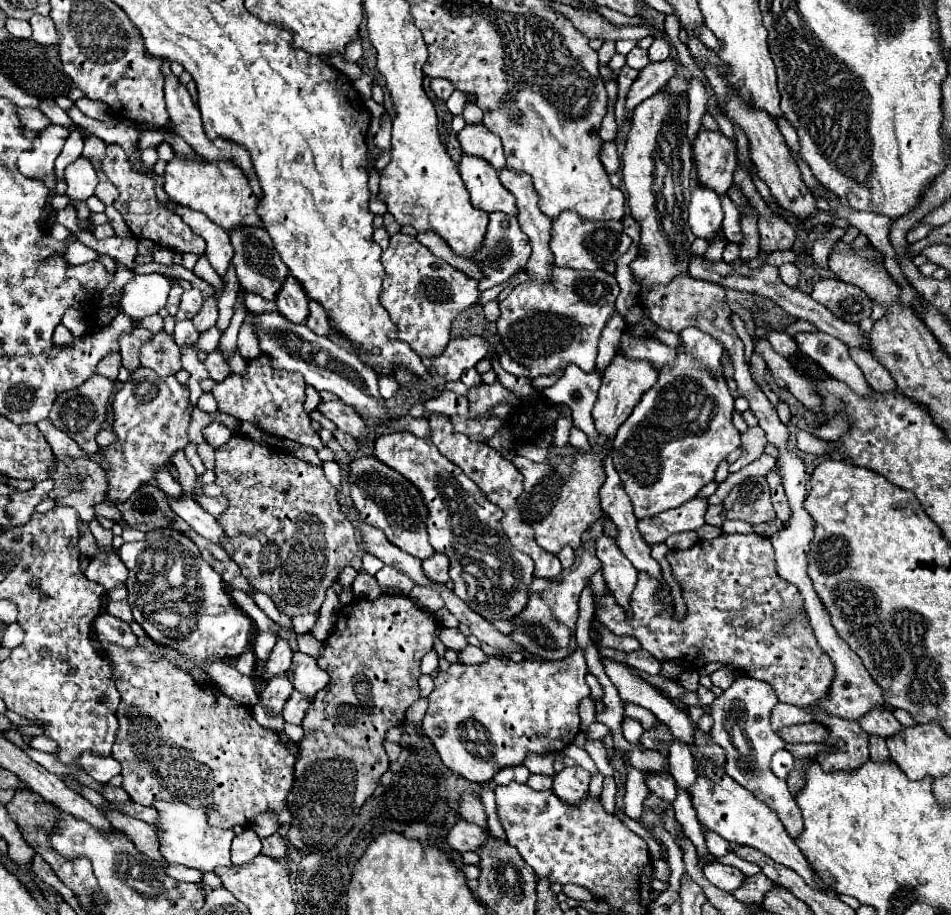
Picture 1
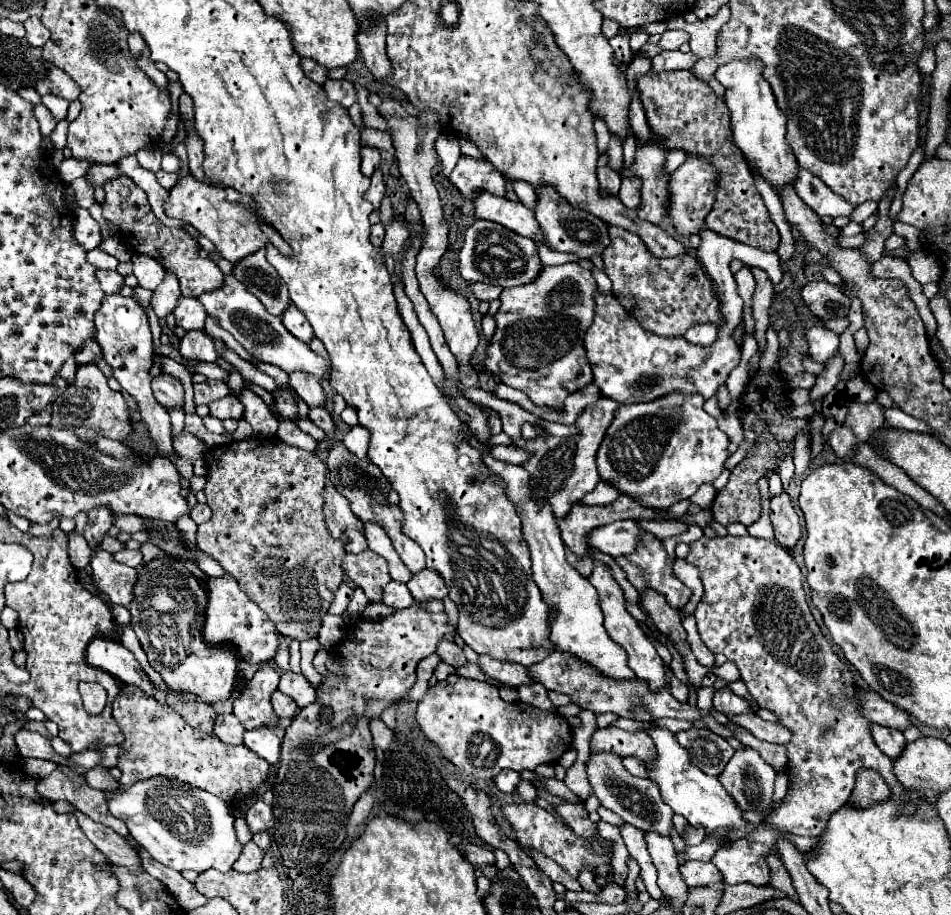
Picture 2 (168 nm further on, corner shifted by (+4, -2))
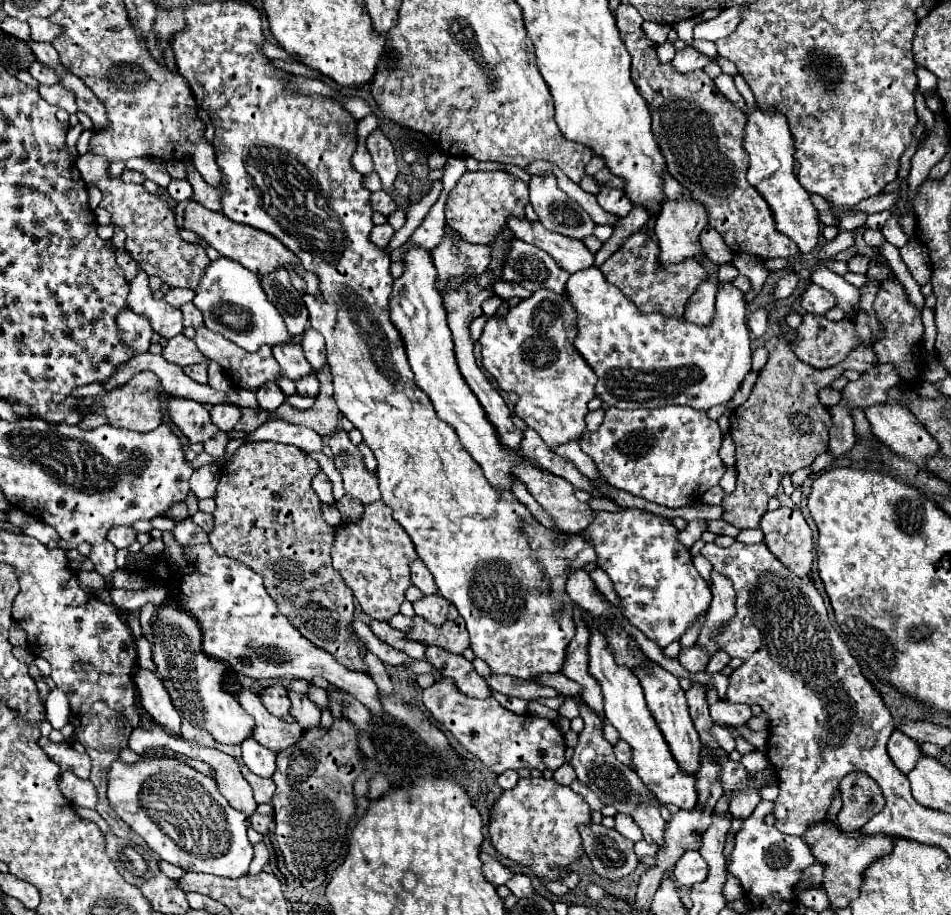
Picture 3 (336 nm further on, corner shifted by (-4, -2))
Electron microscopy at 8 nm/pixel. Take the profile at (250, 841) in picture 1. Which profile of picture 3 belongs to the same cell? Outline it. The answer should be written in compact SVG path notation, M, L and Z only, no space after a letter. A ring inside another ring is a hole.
M264 843L254 845L254 857L250 863L250 875L256 875L262 871L262 867L268 863L268 849Z

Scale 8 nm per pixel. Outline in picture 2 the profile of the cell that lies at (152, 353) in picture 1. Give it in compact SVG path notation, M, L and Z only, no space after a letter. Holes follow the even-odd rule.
M160 373L152 379L152 391L154 391L154 397L156 401L170 409L170 407L180 407L184 403L184 389L182 389L182 383L180 379L168 375L168 373Z

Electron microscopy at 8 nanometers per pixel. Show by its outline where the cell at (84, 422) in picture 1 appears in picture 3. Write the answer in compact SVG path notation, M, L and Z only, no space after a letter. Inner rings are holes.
M144 371L144 373L138 373L124 387L112 389L108 393L104 393L102 397L86 397L80 403L80 411L84 415L102 413L102 415L108 417L108 423L116 425L116 427L124 427L124 429L132 429L132 431L152 431L162 423L164 403L162 403L162 399L158 399L160 393L164 393L164 389L160 385L160 379L154 373Z

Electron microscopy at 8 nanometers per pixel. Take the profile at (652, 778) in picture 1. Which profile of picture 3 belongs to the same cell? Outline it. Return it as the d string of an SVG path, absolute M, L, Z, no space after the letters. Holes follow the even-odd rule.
M622 739L614 745L614 755L616 755L616 759L622 761L624 765L630 765L630 761L632 761L632 749L630 749L628 743L624 743Z

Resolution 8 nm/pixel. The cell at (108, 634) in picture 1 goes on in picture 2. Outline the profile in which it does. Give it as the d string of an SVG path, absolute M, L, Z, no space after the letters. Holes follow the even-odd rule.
M96 637L90 645L88 645L88 653L86 653L86 661L94 667L100 667L108 673L112 673L116 679L120 679L122 683L128 685L136 685L140 687L144 693L154 695L152 693L152 685L148 675L142 671L140 663L136 661L134 653L128 651L118 639L110 639L110 637Z

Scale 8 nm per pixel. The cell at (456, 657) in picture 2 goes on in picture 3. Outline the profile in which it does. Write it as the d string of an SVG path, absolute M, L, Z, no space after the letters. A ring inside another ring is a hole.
M426 647L424 657L434 669L442 673L442 677L452 679L456 689L460 689L460 693L478 699L486 699L492 695L488 683L476 673L474 665L466 661L462 655L450 653L442 647Z

